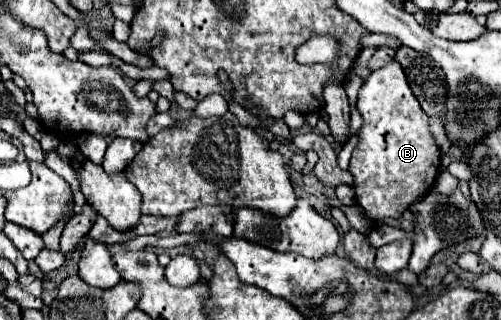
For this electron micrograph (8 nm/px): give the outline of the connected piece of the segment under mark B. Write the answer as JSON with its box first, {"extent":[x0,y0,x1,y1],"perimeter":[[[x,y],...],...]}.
{"extent":[348,59,440,227],"perimeter":[[[392,59],[382,69],[374,71],[360,87],[358,93],[358,111],[362,115],[362,127],[358,131],[358,145],[352,151],[348,171],[354,177],[354,193],[356,205],[364,211],[364,215],[376,223],[376,227],[384,225],[386,219],[400,219],[402,213],[420,197],[428,195],[436,183],[440,173],[440,151],[428,131],[428,115],[422,111],[416,101],[402,67]]]}

